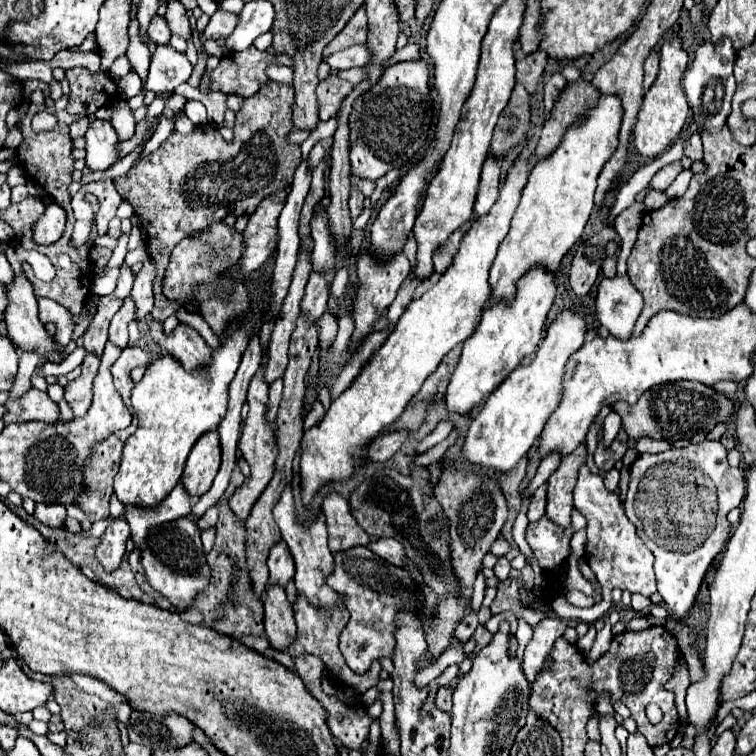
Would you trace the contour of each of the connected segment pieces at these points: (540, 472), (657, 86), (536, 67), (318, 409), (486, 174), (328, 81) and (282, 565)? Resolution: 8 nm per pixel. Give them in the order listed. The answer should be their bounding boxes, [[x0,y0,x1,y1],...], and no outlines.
[[527,454,563,496],[633,38,689,158],[517,50,547,94],[303,404,325,430],[475,154,501,218],[317,76,353,120],[269,540,295,586]]

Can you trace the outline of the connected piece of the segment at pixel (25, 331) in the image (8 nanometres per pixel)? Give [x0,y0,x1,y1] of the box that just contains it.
[3,274,63,362]

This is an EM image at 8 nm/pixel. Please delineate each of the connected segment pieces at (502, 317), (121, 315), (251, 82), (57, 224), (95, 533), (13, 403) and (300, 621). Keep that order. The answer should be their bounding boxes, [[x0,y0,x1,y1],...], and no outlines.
[[445,266,555,414],[109,296,135,348],[209,46,291,98],[33,202,65,244],[80,519,111,538],[5,388,59,424],[287,594,381,694]]

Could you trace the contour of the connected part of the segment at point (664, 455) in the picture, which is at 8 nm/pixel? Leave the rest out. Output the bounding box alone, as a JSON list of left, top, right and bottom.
[623,442,745,618]

